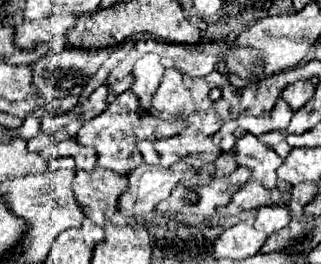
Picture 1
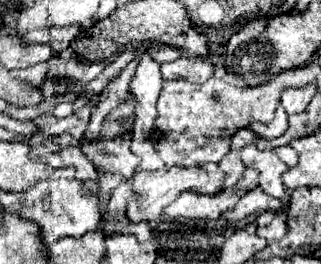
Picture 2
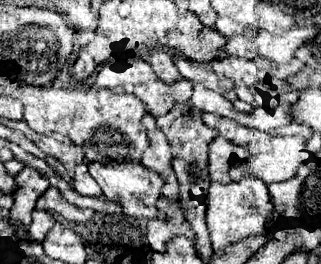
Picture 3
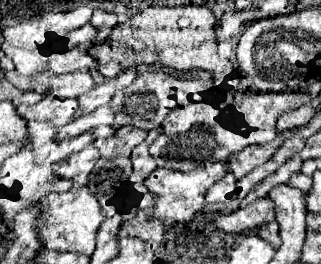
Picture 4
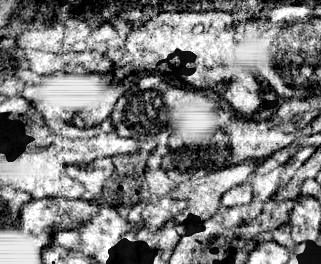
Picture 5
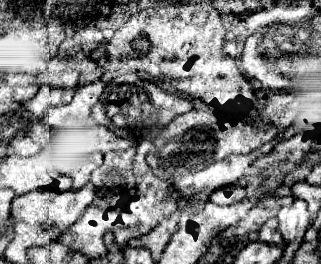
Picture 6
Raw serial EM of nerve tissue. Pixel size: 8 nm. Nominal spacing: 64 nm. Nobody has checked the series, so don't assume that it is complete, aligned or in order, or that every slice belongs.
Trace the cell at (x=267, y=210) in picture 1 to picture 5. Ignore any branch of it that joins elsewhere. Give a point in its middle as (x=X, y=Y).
(x=283, y=237)

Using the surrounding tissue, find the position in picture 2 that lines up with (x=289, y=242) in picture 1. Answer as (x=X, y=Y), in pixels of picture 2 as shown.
(x=290, y=245)

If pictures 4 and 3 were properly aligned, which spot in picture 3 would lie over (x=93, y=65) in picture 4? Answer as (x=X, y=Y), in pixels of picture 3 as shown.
(x=216, y=51)

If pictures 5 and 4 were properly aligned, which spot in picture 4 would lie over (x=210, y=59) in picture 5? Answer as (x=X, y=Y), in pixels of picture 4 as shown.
(x=197, y=56)

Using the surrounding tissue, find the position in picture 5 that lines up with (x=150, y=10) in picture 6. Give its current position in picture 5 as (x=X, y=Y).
(x=170, y=16)

